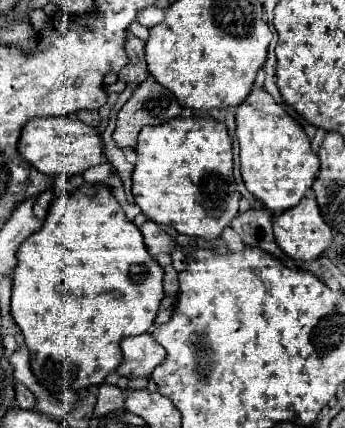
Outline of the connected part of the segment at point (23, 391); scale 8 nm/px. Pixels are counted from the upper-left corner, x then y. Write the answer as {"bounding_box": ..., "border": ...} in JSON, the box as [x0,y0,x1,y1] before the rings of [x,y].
{"bounding_box":[17,382,37,410],"border":[[[17,382],[17,402],[19,402],[21,410],[35,410],[35,404],[37,404],[33,392],[27,386],[23,386],[21,382]]]}

